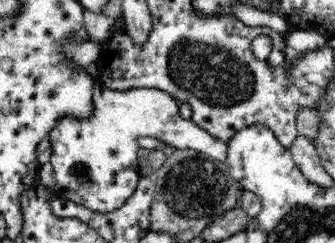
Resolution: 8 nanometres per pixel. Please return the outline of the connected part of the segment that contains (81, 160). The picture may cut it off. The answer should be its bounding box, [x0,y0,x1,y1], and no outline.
[50,82,228,213]

